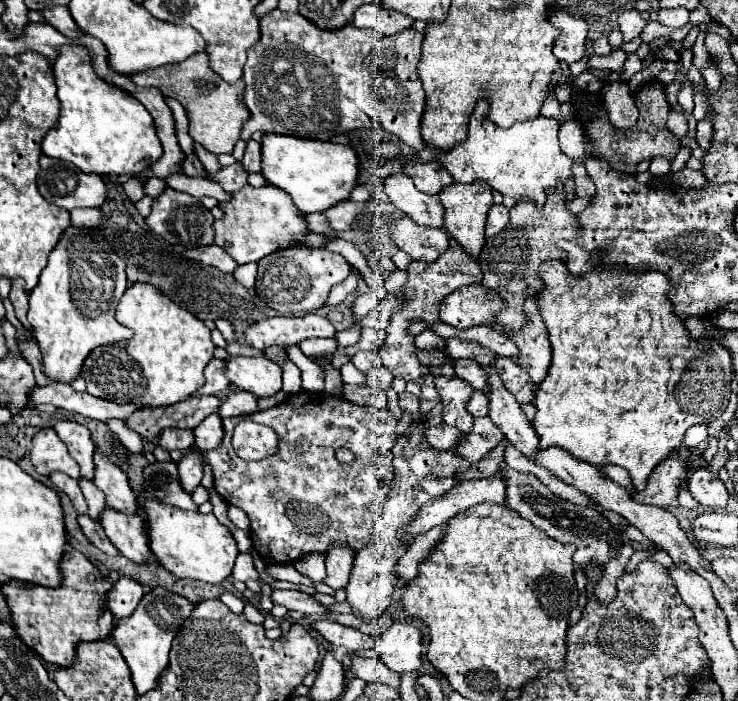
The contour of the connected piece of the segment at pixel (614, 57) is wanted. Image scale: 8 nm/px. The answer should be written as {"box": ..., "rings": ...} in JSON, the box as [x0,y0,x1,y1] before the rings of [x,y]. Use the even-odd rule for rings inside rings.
{"box":[590,48,628,72],"rings":[[[622,48],[620,50],[614,50],[612,54],[608,56],[594,56],[590,58],[590,70],[612,70],[612,72],[620,72],[624,62],[628,58],[628,52],[624,52]]]}

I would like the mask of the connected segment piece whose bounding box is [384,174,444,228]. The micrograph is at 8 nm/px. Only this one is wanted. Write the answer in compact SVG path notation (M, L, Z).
M392 174L384 180L384 190L390 202L410 216L416 224L426 228L444 228L444 206L438 200L438 194L420 192L410 176Z

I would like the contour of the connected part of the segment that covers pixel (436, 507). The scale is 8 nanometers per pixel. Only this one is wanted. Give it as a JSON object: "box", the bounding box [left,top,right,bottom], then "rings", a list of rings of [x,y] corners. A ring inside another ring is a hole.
{"box":[398,474,506,540],"rings":[[[494,474],[490,478],[480,478],[480,480],[464,480],[464,482],[458,482],[450,492],[446,492],[440,500],[436,502],[430,502],[426,506],[422,506],[422,510],[418,512],[418,516],[402,530],[398,530],[398,538],[402,540],[408,540],[412,536],[418,536],[418,534],[424,534],[428,532],[430,528],[454,518],[456,514],[460,512],[466,512],[468,508],[480,504],[480,502],[496,502],[496,504],[504,504],[506,502],[506,480],[500,476],[500,474]]]}

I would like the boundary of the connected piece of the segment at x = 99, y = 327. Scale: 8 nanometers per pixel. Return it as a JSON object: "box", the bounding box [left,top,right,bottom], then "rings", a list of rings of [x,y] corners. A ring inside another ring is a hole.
{"box":[28,226,134,384],"rings":[[[68,226],[62,232],[48,256],[48,266],[40,274],[38,286],[30,290],[28,310],[48,376],[62,384],[70,384],[80,374],[80,366],[90,350],[100,344],[126,340],[134,334],[114,316],[126,288],[126,262],[112,250],[110,242],[98,232],[98,228]]]}

